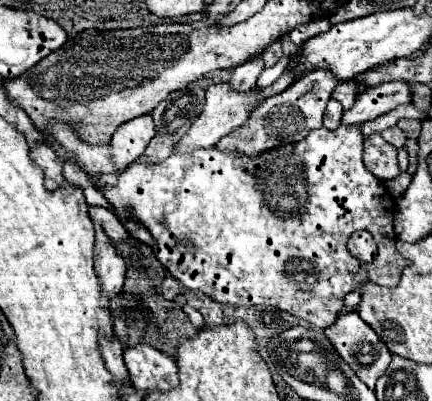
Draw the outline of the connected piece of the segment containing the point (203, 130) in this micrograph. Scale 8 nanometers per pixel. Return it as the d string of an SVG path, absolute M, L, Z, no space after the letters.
M221 81L221 83L211 83L207 87L207 95L205 95L205 107L201 111L201 115L197 117L197 121L193 123L193 127L187 131L187 135L179 141L177 151L193 151L199 147L213 147L221 137L233 133L237 127L243 127L247 123L247 119L251 117L251 113L265 101L263 93L259 87L253 87L249 91L237 91L235 87L231 87L229 83Z

